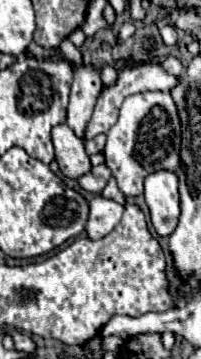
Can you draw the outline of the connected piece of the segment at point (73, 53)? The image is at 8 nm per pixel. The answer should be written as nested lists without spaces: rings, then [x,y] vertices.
[[[63,39],[63,41],[61,41],[61,45],[59,45],[59,49],[61,49],[61,53],[69,59],[69,63],[71,63],[71,65],[81,63],[81,53],[79,53],[79,49],[71,43],[71,39]]]

